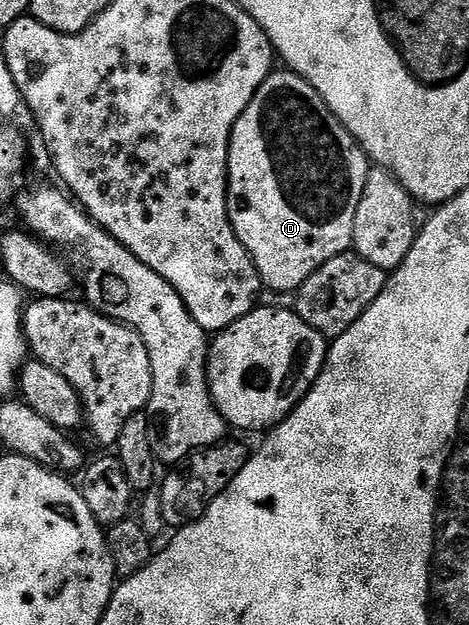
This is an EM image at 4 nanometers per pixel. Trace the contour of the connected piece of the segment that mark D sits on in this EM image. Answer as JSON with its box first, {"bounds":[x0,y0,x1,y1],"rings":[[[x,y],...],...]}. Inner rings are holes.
{"bounds":[227,68,369,294],"rings":[[[279,68],[268,76],[265,84],[261,84],[261,88],[257,88],[253,100],[249,100],[249,106],[245,108],[245,112],[241,112],[237,124],[233,124],[233,132],[229,140],[227,211],[229,220],[233,224],[233,232],[237,236],[237,240],[241,240],[241,244],[249,252],[251,263],[255,265],[259,273],[259,281],[266,289],[286,294],[298,291],[300,284],[309,280],[309,276],[313,276],[313,272],[317,272],[317,268],[321,268],[338,254],[348,253],[352,249],[353,216],[357,216],[357,204],[361,201],[361,192],[365,192],[368,169],[369,159],[359,141],[339,123],[337,116],[333,116],[333,112],[325,104],[325,100],[321,100],[321,96],[317,96],[317,92],[304,78],[297,76],[292,70]]]}

